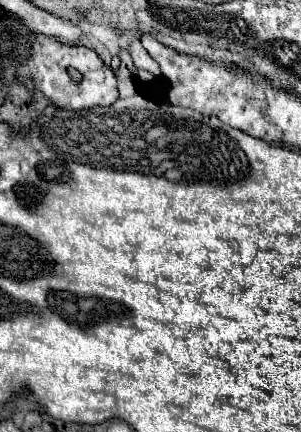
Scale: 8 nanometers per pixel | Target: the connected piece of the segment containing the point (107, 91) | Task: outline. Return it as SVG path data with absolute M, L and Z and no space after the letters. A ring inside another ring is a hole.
M30 34L30 56L22 62L16 72L20 82L30 92L40 92L56 108L80 110L90 106L110 106L118 100L118 86L114 72L98 58L98 54L86 46L68 46L52 36Z

